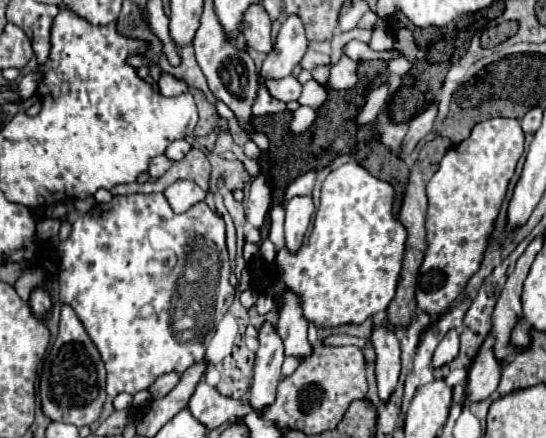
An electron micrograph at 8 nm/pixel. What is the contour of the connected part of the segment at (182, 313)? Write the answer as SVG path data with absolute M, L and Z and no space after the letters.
M163 193L115 195L109 203L95 205L73 223L69 239L59 243L59 295L61 303L69 303L75 309L103 357L109 397L123 391L135 395L149 389L157 377L169 371L183 373L203 361L217 321L227 313L235 297L235 289L229 285L227 247L223 249L223 245L225 223L215 211L201 201L187 213L177 215Z

